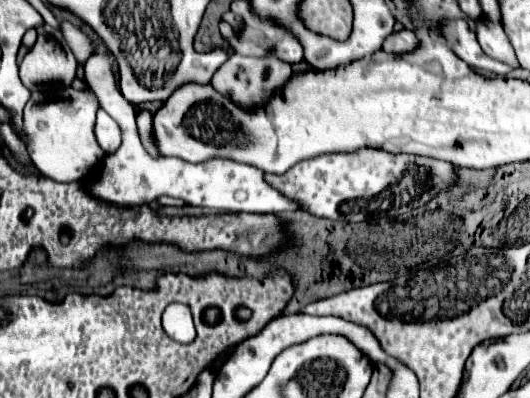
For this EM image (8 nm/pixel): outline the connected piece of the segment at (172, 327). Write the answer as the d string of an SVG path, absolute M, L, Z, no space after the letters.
M171 303L163 313L163 329L175 341L181 343L195 341L195 325L187 305Z

